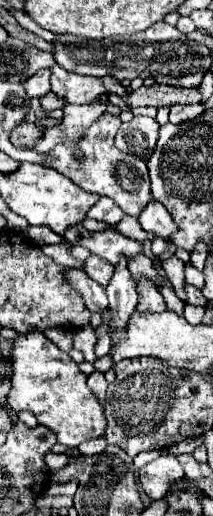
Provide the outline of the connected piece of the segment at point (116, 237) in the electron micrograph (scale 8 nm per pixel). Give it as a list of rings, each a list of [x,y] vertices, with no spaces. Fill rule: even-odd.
[[[75,225],[67,229],[65,239],[73,245],[87,247],[93,255],[107,259],[109,263],[117,265],[121,257],[135,259],[143,255],[143,247],[139,241],[121,235],[117,229],[103,229],[103,231],[87,231],[83,225]]]

